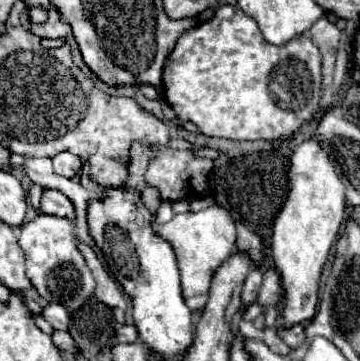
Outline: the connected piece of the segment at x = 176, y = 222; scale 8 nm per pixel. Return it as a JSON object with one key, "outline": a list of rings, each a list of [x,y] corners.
{"outline":[[[209,206],[199,212],[175,214],[167,224],[157,228],[157,234],[165,238],[177,256],[183,296],[191,298],[197,294],[207,294],[213,272],[221,262],[225,262],[237,250],[237,228],[231,212],[225,206]]]}

